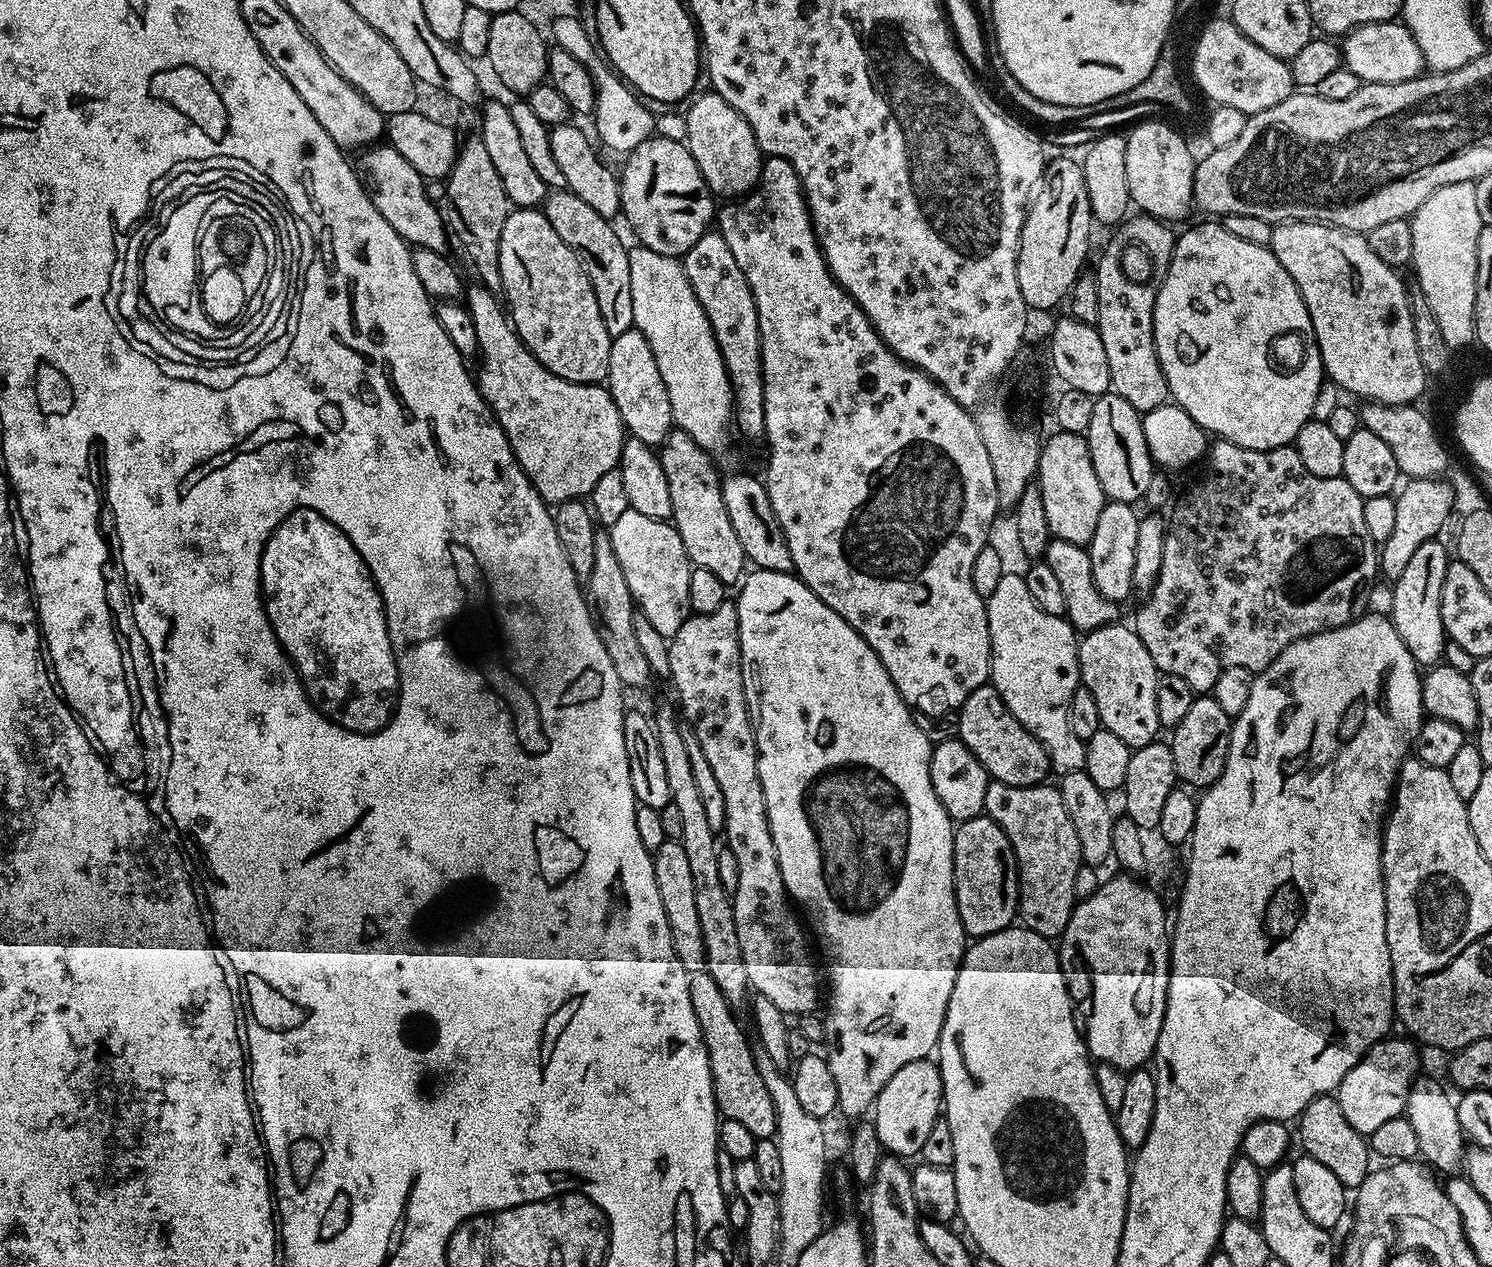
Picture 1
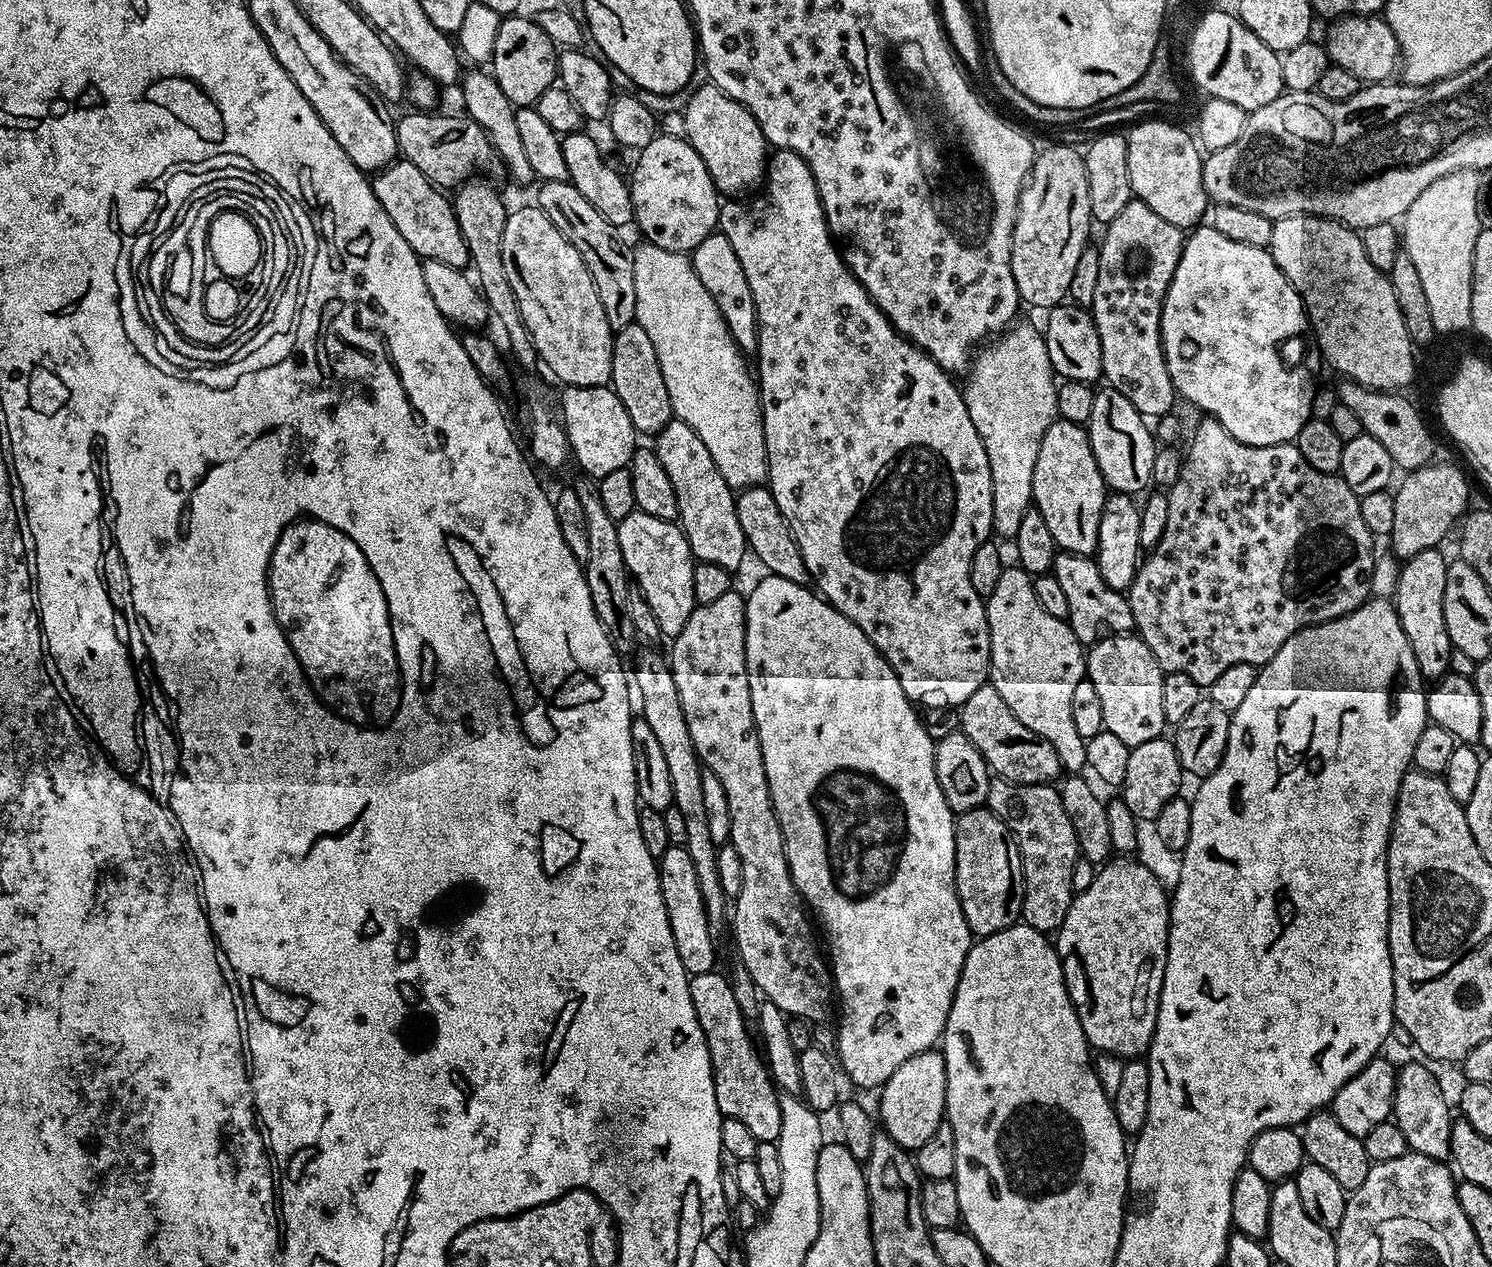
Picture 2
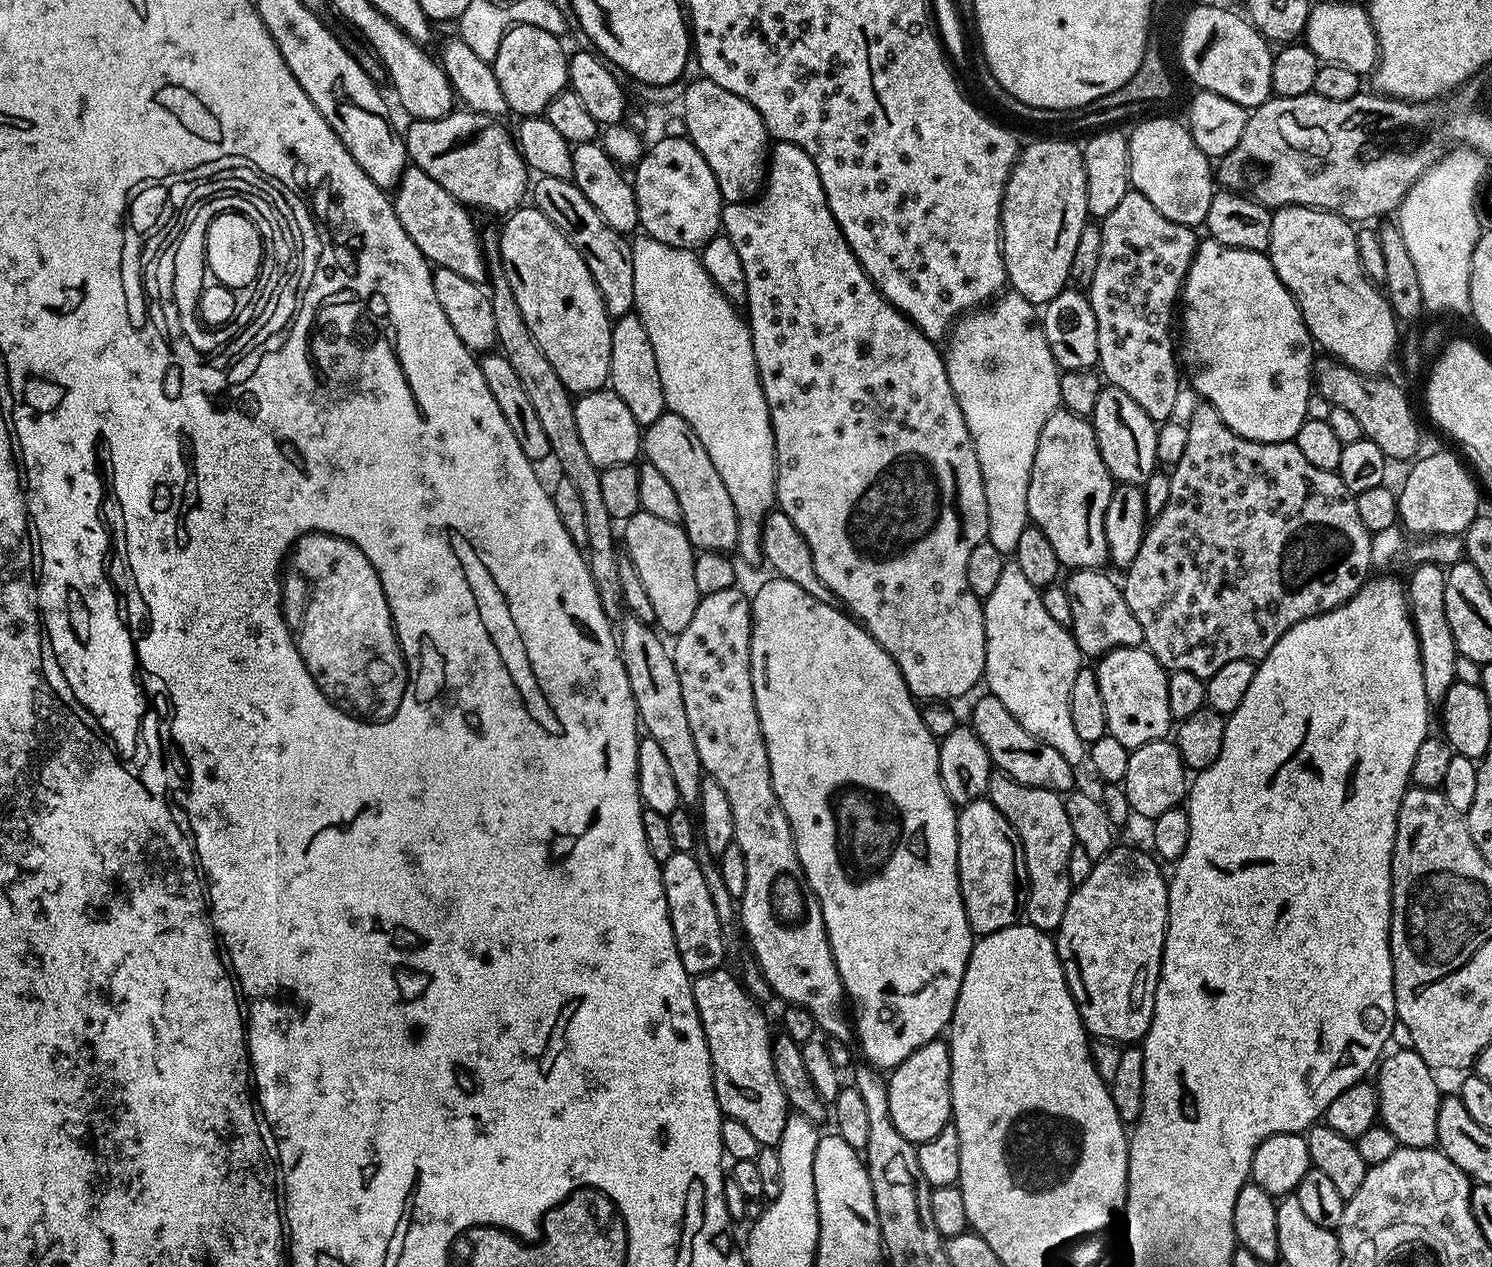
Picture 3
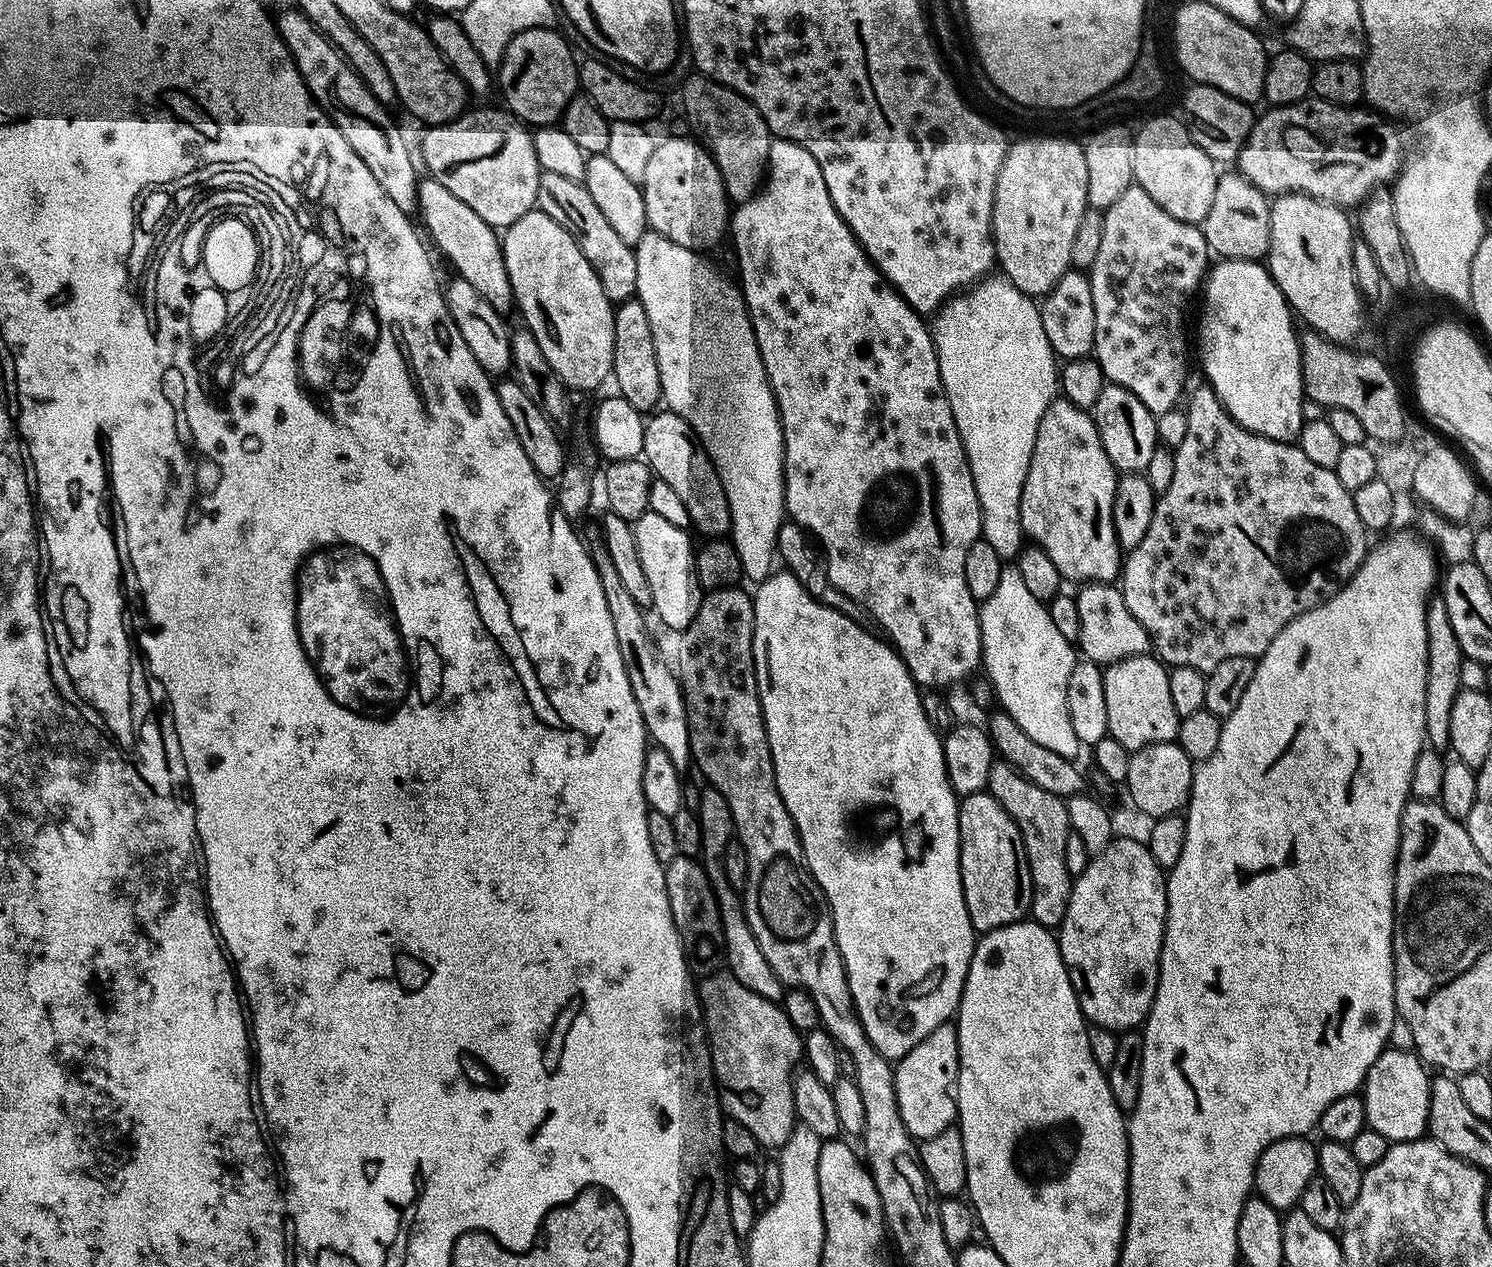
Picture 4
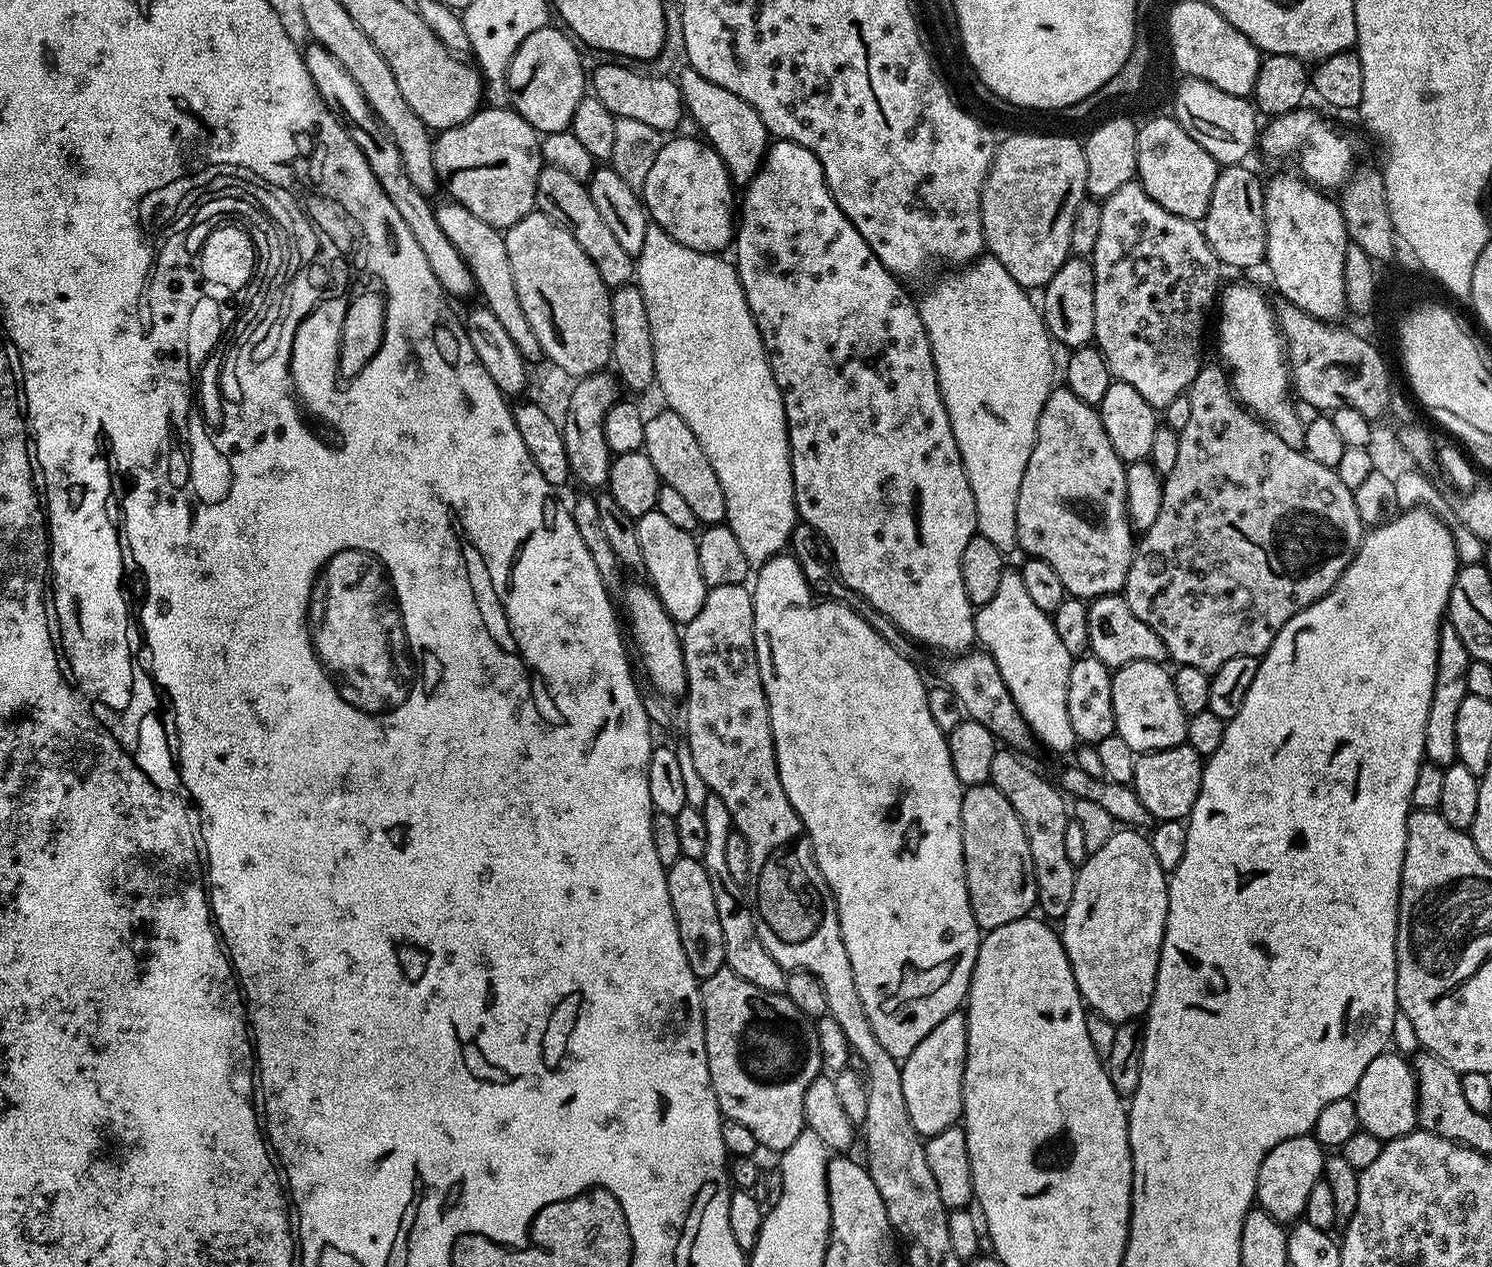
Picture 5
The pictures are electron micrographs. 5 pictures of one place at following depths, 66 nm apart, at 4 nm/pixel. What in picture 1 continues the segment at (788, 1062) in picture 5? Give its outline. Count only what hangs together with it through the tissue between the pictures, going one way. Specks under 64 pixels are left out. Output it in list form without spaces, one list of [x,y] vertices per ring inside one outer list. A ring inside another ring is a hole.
[[[706,971],[691,973],[690,1002],[694,1006],[694,1018],[702,1030],[706,1042],[708,1061],[712,1067],[712,1085],[716,1091],[716,1107],[719,1115],[725,1120],[733,1120],[746,1126],[757,1140],[767,1140],[776,1134],[776,1111],[770,1098],[770,1090],[762,1082],[754,1066],[752,1045],[749,1037],[744,1037],[742,1029],[736,1025],[733,1009],[729,1008],[722,990]]]

